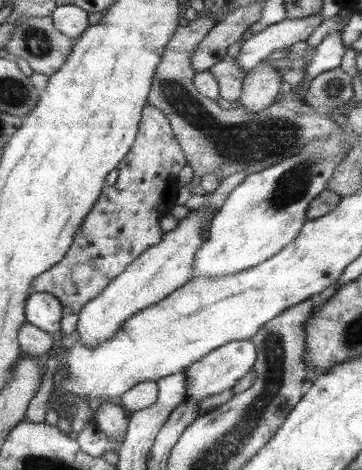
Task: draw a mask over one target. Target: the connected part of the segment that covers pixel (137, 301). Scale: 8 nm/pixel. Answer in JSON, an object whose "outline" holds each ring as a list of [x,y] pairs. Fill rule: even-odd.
{"outline":[[[205,207],[190,210],[187,217],[180,220],[178,226],[168,232],[168,235],[164,235],[158,245],[152,246],[152,249],[138,258],[125,273],[116,277],[103,294],[90,301],[79,313],[79,341],[90,348],[98,348],[100,344],[110,342],[123,330],[128,321],[137,316],[136,314],[150,308],[150,305],[158,304],[176,289],[186,285],[194,271],[192,264],[195,255],[205,241],[202,239],[201,231],[205,226],[209,228],[211,218],[214,218],[214,213]]]}

